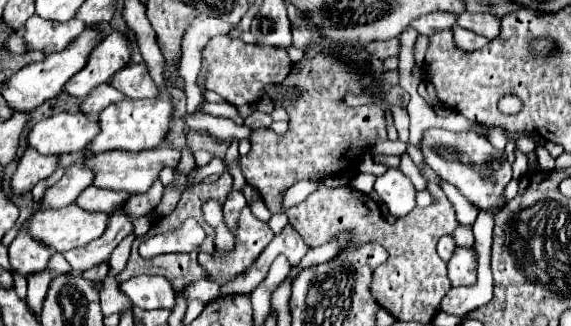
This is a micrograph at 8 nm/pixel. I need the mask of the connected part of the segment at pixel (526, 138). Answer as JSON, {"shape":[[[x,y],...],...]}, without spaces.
{"shape":[[[523,135],[517,139],[517,149],[521,149],[523,153],[531,153],[537,145],[543,145],[545,141],[541,137],[533,137],[533,135]]]}

